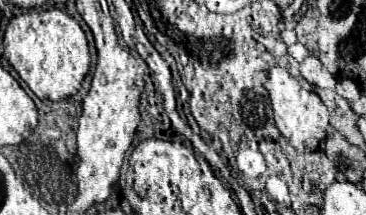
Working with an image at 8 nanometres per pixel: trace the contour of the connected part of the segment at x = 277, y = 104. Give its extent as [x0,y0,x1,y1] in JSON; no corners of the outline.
[266,67,328,151]

